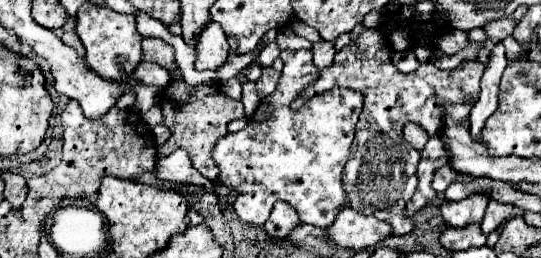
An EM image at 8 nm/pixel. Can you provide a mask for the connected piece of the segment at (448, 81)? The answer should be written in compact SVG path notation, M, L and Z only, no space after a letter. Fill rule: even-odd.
M366 30L362 38L344 46L336 54L336 64L324 68L320 78L306 90L306 98L324 92L326 88L346 86L364 94L364 110L356 126L350 160L344 168L344 190L348 204L366 216L386 220L394 228L394 236L408 234L412 220L404 216L406 202L416 190L416 150L402 138L402 128L408 122L420 124L430 136L440 136L442 128L442 102L468 102L476 100L480 92L480 78L484 72L482 62L466 62L456 70L440 70L432 62L420 64L414 72L402 74L390 60L388 38L378 30Z

